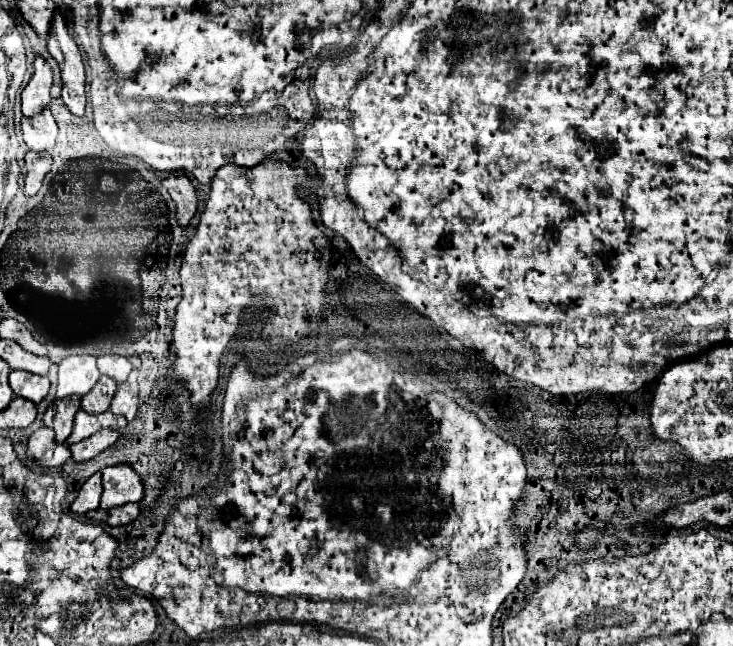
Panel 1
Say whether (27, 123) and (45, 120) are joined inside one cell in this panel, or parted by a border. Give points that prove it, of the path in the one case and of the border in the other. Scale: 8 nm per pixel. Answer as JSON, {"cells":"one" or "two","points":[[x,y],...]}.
{"cells":"one","points":[[27,129],[35,133]]}

